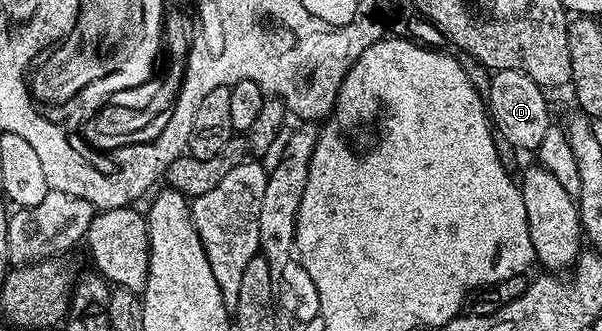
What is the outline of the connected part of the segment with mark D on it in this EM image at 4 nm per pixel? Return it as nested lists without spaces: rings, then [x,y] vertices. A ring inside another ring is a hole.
[[[496,69],[491,74],[489,91],[485,94],[485,104],[489,120],[517,151],[523,149],[538,150],[541,139],[545,139],[545,131],[553,128],[551,109],[547,106],[548,94],[544,86],[538,85],[529,75],[516,69]]]

